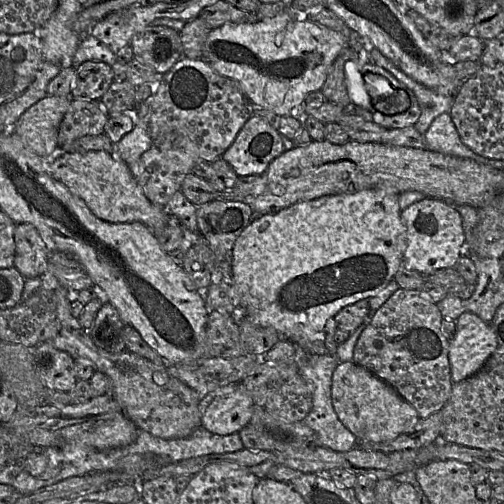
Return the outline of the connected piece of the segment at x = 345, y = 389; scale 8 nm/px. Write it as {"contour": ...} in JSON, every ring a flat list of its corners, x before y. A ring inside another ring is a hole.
{"contour":[[339,362,332,376,333,408,342,424,358,439,358,445,391,441,413,429,420,417,417,410,388,383,354,362]]}

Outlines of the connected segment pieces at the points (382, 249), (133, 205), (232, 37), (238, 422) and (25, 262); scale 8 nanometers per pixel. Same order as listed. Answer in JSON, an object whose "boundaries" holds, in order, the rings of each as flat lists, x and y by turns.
{"boundaries":[[[368,188,298,202,276,213,261,215,254,219,239,235,232,249,231,287,233,288,234,306,232,318,235,323,238,325,241,322,249,321,262,327,272,327,281,335,281,339,287,339,295,344,296,362,303,356,307,357,308,355,295,343,295,335,323,333,328,320,334,318,342,308,378,295,394,279,399,265,403,263,403,254,407,247,406,227,401,219,398,197,399,194,385,189]],[[105,151,59,153,50,159,50,173,71,193,80,197,92,213,110,223,140,222,152,231,163,227,169,212,145,196,127,164]],[[288,14,257,19,255,22,226,23,212,29,202,48,202,59,220,75,233,80,253,105,279,116,296,115,305,97,320,91,337,56,349,46,348,38,310,19,294,19]],[[230,383,209,392,199,403,200,426,217,435,238,433,246,427,254,411,254,403,239,383]],[[18,223,14,231,13,267,25,278,40,278,48,269,48,249,38,230,30,223]]]}

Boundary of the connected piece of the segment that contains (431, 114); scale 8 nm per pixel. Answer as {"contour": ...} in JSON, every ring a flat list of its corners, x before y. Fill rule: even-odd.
{"contour":[[370,47,370,50,370,58,372,63,381,66,390,72,399,81,409,87,414,93,420,106,421,113,417,122,413,126,424,135,437,116,450,111,454,94,449,92,439,92,424,86,405,74,378,49]]}

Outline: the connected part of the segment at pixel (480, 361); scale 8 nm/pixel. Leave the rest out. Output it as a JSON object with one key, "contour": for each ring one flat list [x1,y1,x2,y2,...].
{"contour":[[472,312,462,313,449,345,451,379,459,383,477,373,497,349,498,342,491,324]]}

